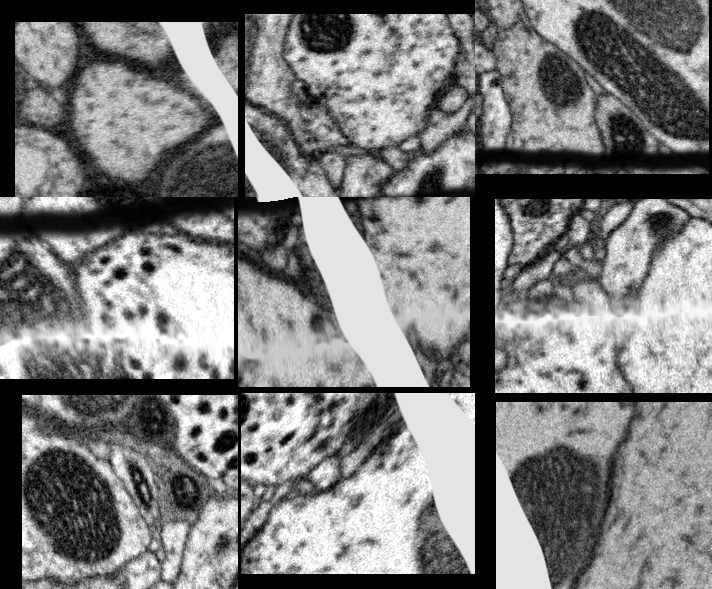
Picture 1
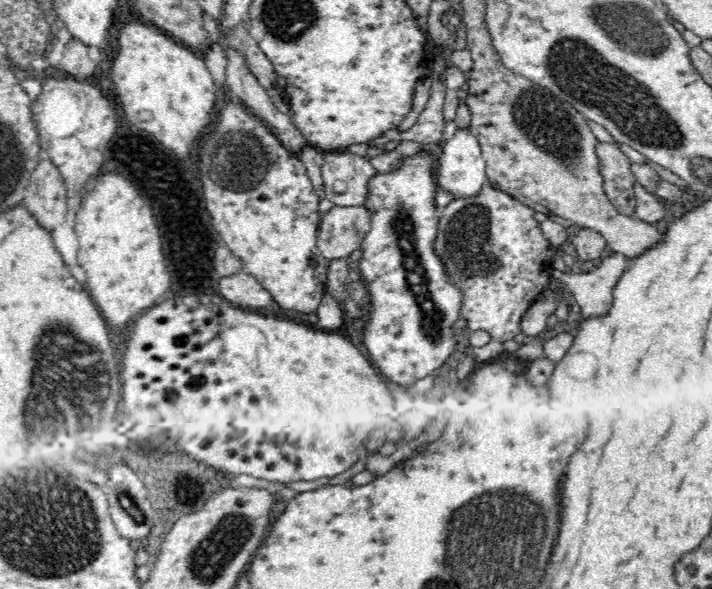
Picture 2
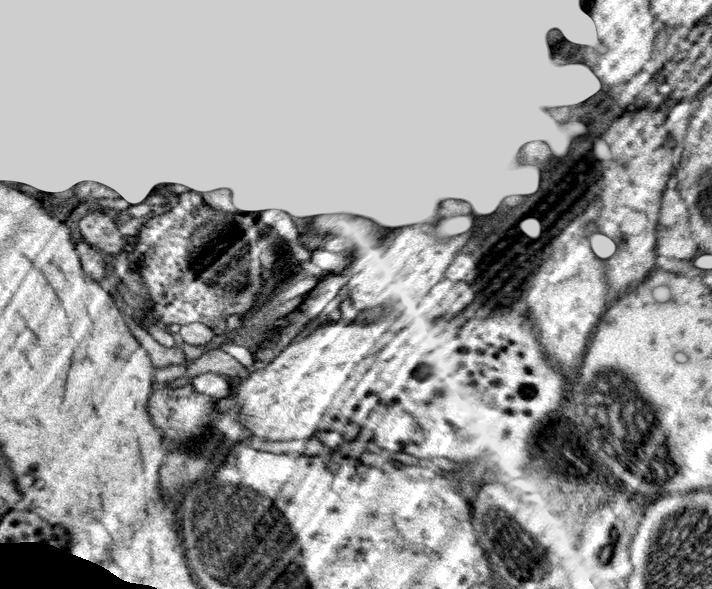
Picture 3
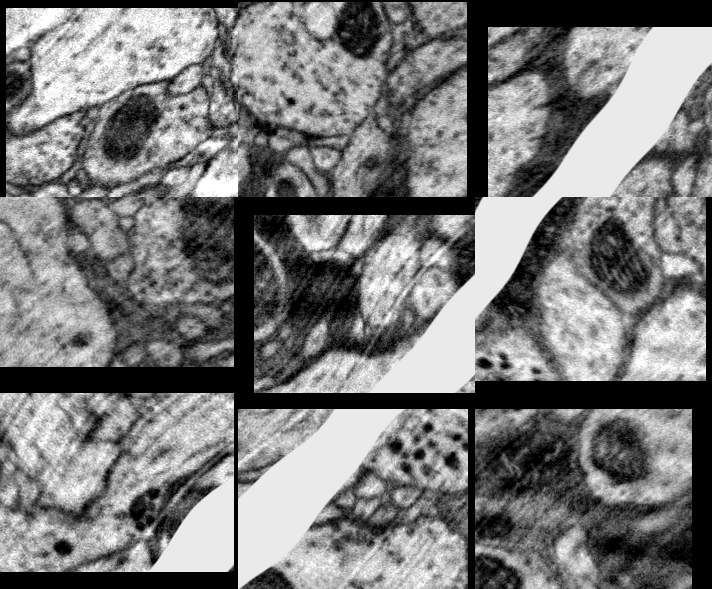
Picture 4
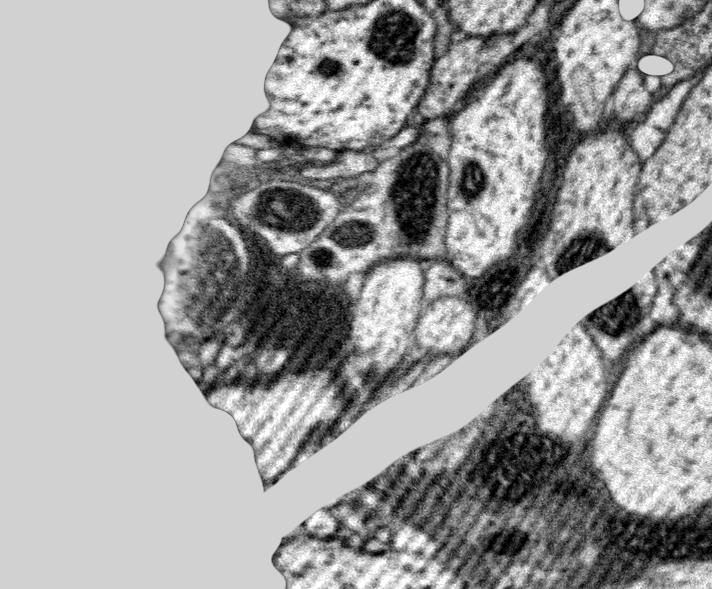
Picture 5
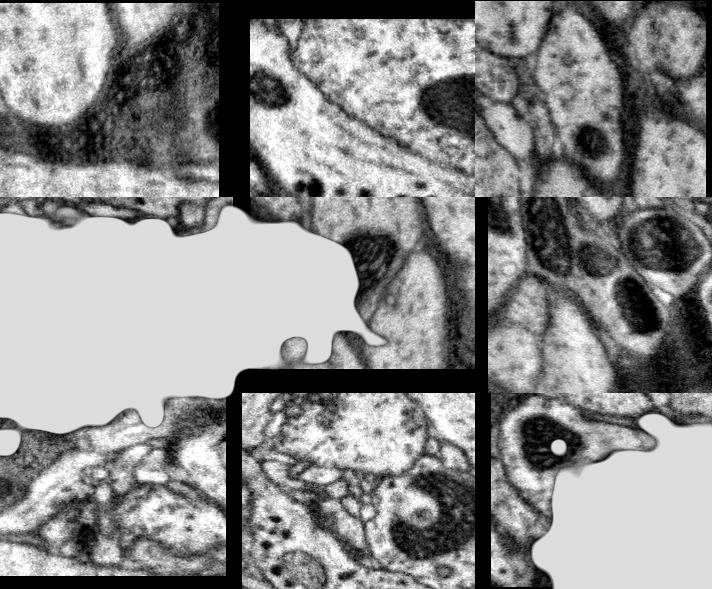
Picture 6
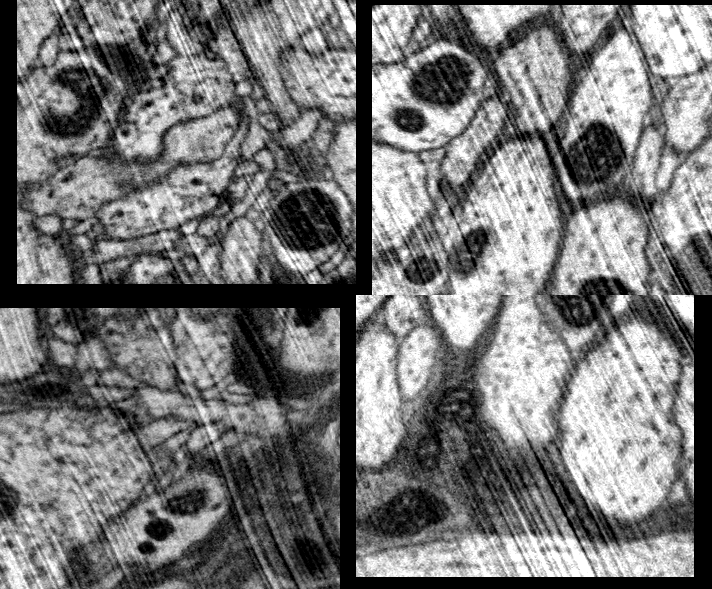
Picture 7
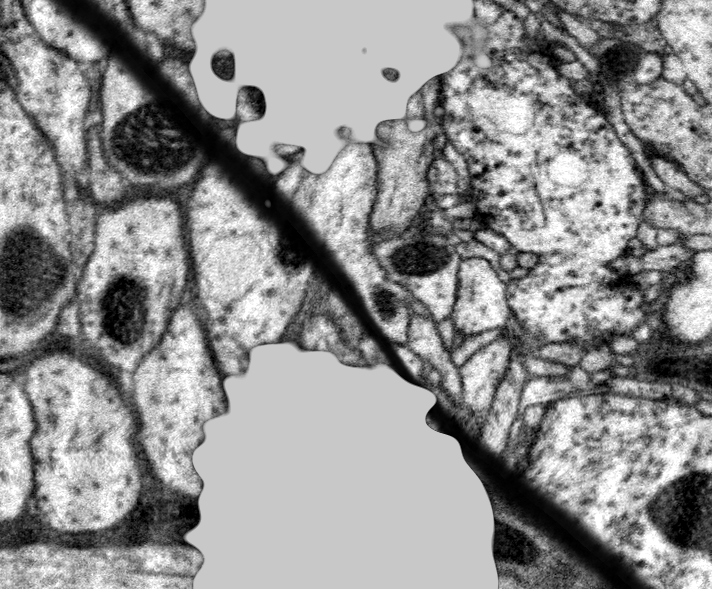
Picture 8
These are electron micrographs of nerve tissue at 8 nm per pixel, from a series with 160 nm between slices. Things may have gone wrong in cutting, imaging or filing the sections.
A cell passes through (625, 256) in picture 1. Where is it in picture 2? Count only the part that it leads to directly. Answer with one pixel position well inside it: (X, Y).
(594, 290)

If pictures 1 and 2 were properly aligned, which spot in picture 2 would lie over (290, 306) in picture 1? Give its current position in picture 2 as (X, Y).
(315, 341)

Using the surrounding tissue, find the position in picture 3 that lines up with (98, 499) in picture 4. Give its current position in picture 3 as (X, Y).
(122, 506)

